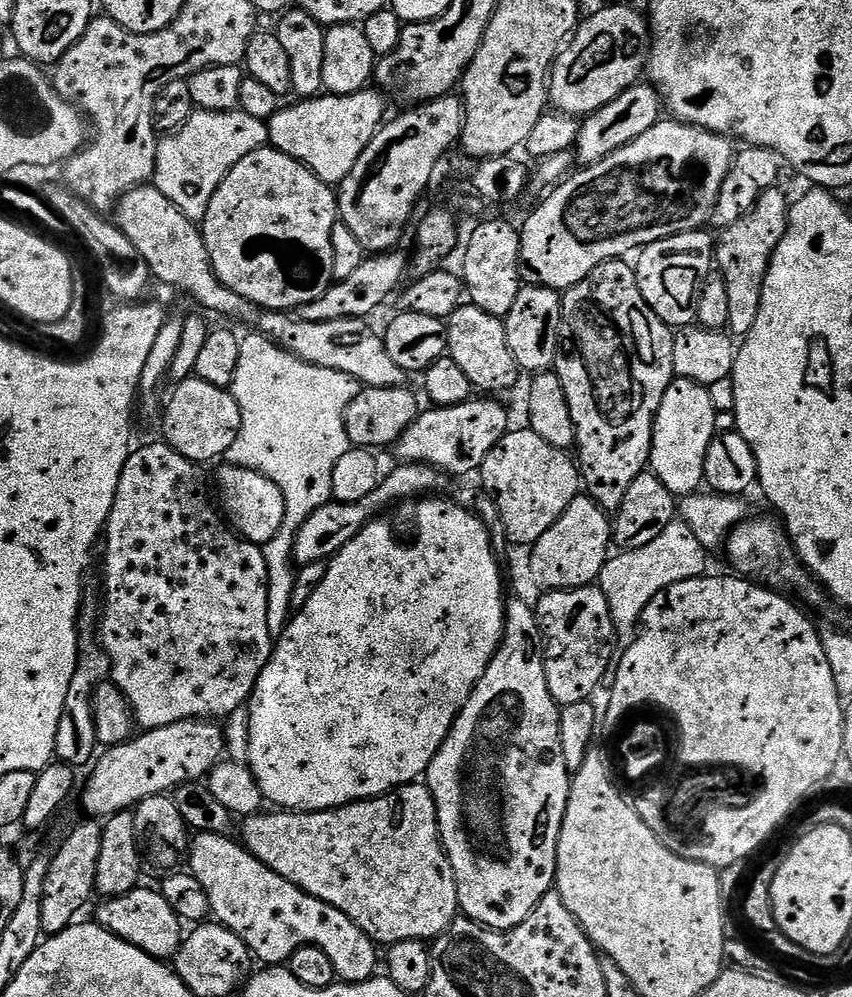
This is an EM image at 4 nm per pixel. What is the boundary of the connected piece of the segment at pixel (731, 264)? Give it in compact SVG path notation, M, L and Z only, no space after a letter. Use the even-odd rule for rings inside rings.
M779 187L767 188L750 210L750 214L734 222L734 226L723 229L719 233L720 240L718 236L714 244L714 264L718 274L726 282L730 305L727 331L736 338L748 336L754 326L754 318L758 318L766 270L770 266L778 242L782 242L788 229L790 200L780 191Z

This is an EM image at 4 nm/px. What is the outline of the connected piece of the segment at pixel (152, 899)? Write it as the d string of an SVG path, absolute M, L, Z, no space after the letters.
M138 886L126 894L111 897L104 902L94 916L95 923L101 924L118 938L138 946L138 950L150 954L156 960L171 961L185 938L185 925L180 916L174 914L174 910L170 910L170 902L166 902L160 891L155 887L144 887Z

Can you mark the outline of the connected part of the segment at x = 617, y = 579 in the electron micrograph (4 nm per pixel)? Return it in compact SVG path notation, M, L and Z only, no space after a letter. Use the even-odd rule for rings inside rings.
M679 518L666 526L666 530L662 530L662 534L658 534L658 538L654 538L654 542L649 542L647 546L638 546L638 550L629 552L620 550L609 555L600 571L598 587L608 599L617 641L624 646L632 644L640 626L640 615L649 602L664 588L705 575L708 556L702 542L694 538L694 530L690 530L690 526L686 526Z

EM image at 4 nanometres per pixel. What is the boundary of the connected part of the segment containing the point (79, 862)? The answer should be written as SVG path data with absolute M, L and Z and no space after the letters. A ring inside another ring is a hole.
M92 818L89 824L80 824L60 844L60 849L48 862L48 873L42 890L42 930L56 936L71 924L77 923L80 911L91 902L96 892L98 854L102 848L102 824Z

